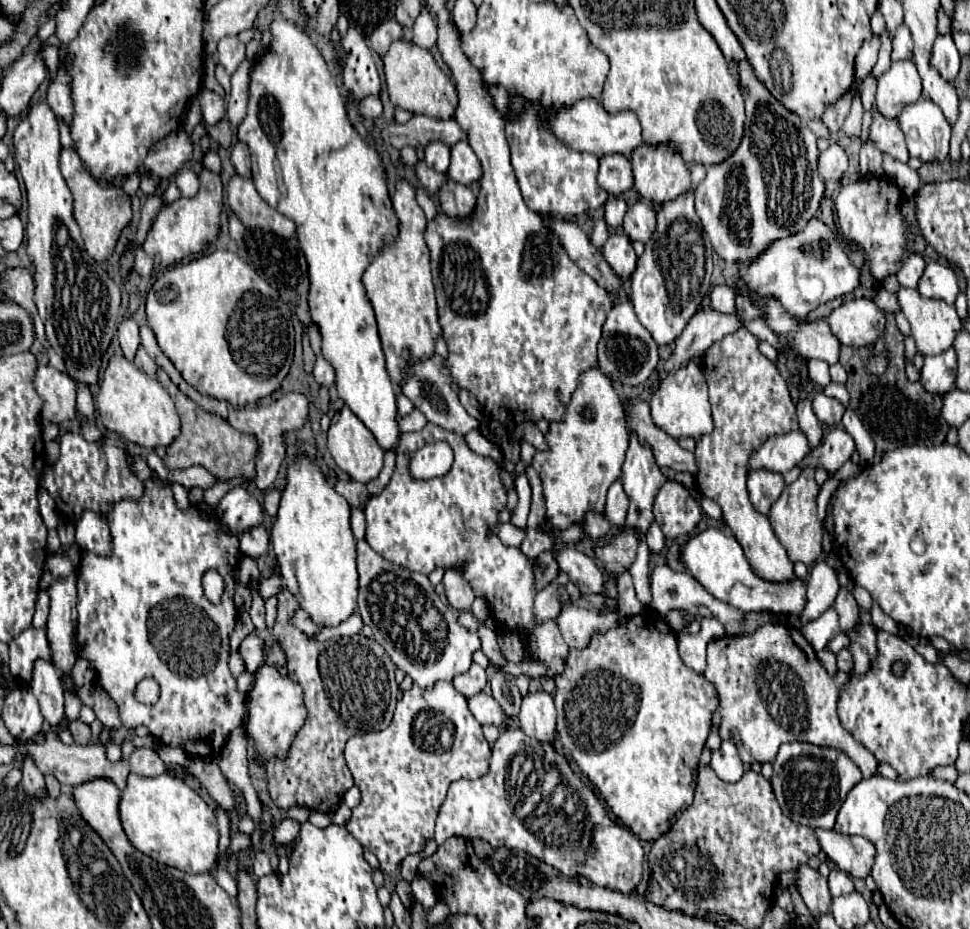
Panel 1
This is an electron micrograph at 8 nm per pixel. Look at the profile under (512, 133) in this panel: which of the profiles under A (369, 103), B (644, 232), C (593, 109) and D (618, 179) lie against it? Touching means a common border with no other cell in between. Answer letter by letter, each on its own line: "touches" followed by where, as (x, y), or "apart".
A: apart
B: apart
C: touches (570, 146)
D: touches (597, 179)

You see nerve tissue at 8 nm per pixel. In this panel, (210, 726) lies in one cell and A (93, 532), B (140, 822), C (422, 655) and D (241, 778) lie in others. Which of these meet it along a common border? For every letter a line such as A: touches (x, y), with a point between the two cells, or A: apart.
A: touches (110, 543)
B: apart
C: apart
D: touches (228, 736)

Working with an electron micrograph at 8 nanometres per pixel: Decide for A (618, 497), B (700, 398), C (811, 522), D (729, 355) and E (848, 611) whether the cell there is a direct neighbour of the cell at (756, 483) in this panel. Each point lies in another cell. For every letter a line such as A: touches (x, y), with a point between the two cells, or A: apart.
A: apart
B: apart
C: touches (776, 500)
D: touches (749, 497)
E: apart

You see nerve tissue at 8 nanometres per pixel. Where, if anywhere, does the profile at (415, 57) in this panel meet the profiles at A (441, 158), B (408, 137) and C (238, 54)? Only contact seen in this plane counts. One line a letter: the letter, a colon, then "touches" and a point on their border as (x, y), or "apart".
A: apart
B: touches (432, 116)
C: apart

